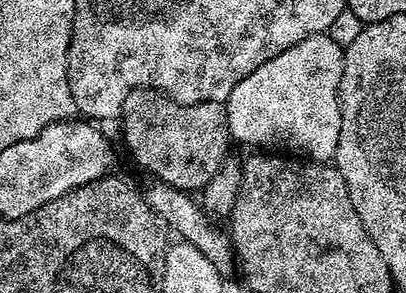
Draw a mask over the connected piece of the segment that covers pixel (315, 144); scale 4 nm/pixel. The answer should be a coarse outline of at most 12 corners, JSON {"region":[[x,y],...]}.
{"region":[[328,33],[259,64],[224,103],[229,137],[336,155],[345,51]]}

